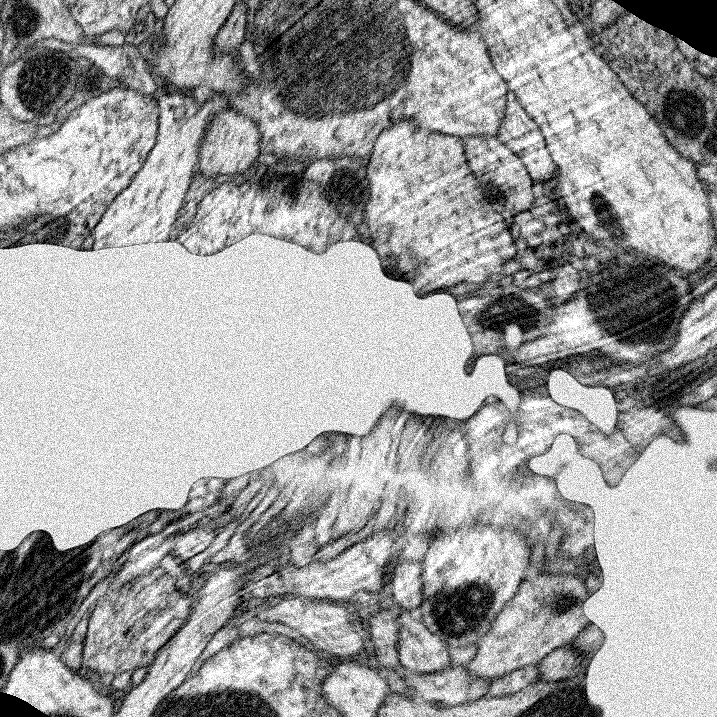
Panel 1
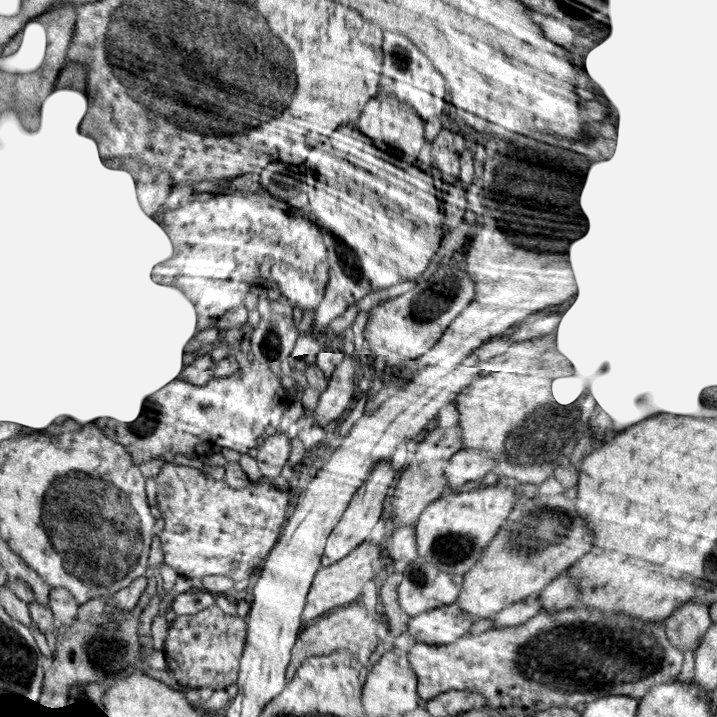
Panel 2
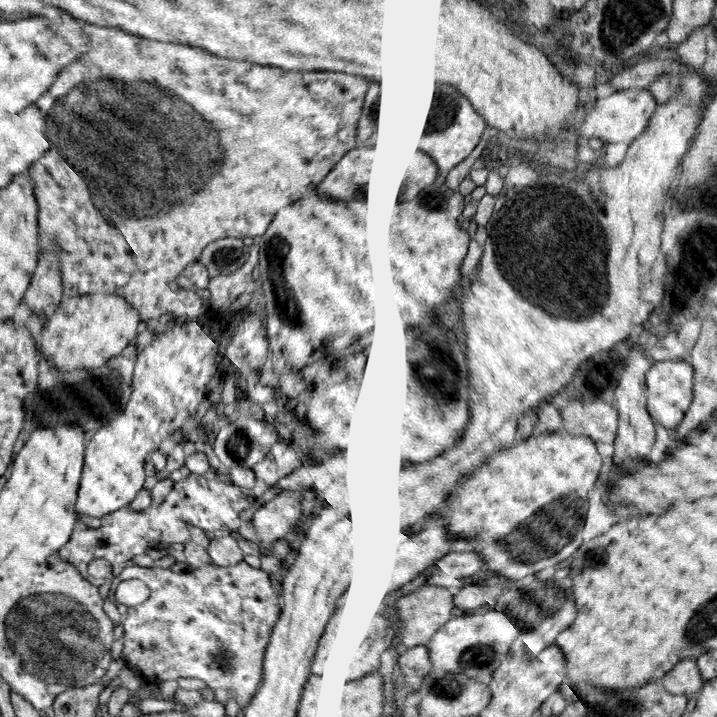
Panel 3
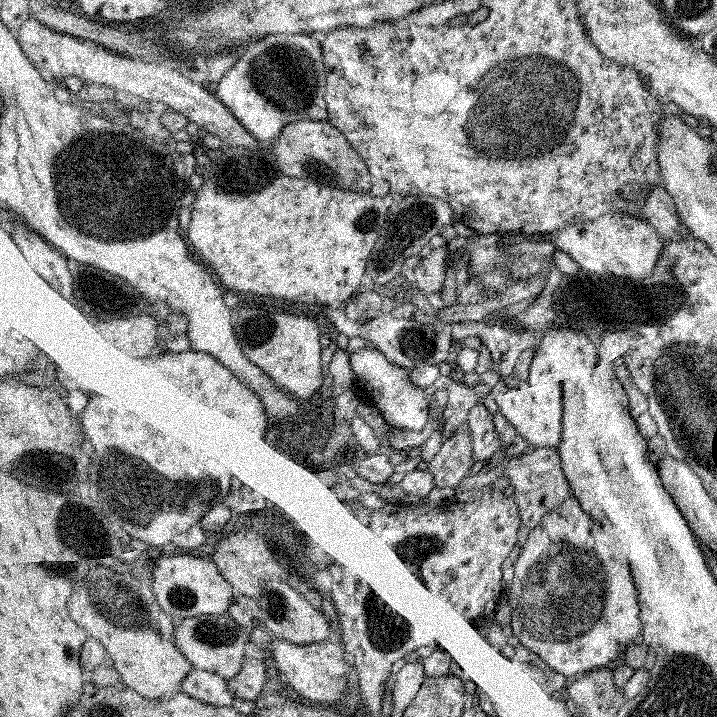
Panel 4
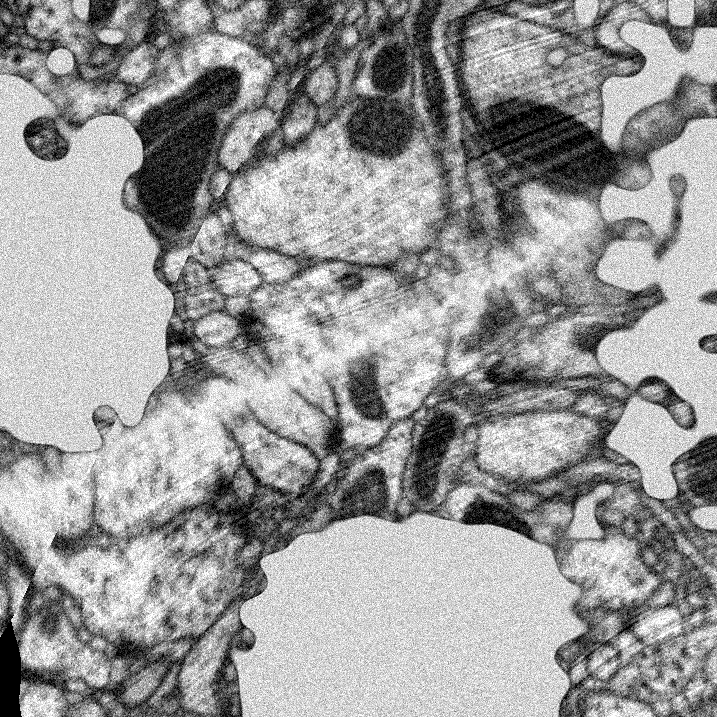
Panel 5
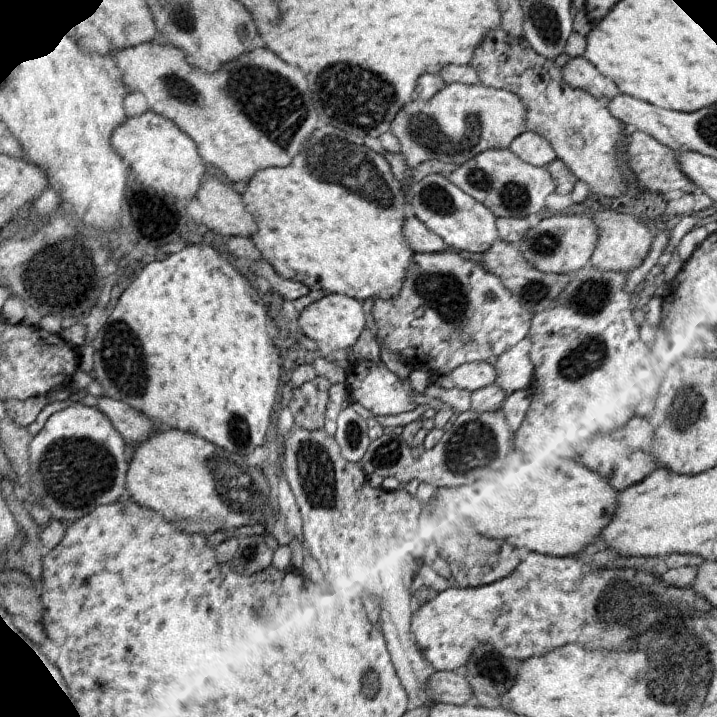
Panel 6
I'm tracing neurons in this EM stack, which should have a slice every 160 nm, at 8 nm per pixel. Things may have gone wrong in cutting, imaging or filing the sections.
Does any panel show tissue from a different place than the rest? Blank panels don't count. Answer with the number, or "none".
5

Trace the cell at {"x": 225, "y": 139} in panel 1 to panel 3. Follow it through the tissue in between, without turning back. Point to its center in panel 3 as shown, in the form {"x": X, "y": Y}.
{"x": 81, "y": 333}

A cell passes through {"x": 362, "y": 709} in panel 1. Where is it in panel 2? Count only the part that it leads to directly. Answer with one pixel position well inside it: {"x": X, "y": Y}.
{"x": 392, "y": 689}

